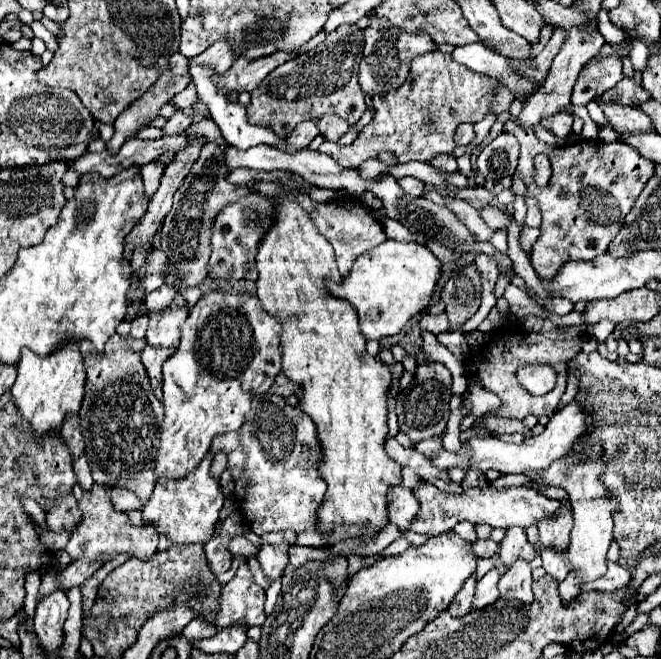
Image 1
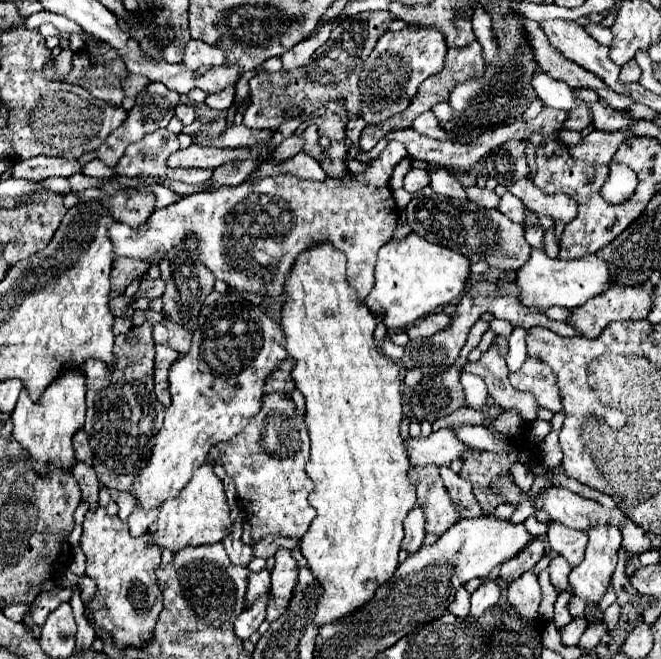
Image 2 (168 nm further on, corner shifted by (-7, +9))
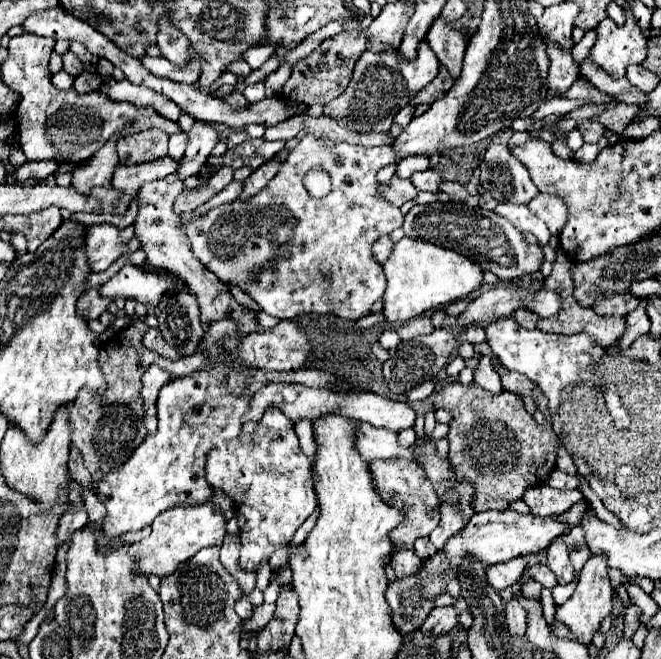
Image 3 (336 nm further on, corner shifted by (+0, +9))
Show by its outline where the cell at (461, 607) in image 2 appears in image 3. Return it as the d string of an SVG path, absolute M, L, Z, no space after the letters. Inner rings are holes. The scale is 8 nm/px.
M440 606L430 612L426 622L420 626L422 632L432 632L432 634L446 634L458 624L458 614L454 606Z

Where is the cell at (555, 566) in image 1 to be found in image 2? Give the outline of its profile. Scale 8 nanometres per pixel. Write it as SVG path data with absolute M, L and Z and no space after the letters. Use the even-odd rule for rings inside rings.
M553 556L551 558L551 564L549 564L547 572L549 572L551 584L555 588L567 588L567 576L571 572L571 566L561 556Z

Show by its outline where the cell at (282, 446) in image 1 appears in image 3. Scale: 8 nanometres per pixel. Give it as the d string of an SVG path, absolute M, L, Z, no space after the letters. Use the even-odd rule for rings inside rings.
M268 408L262 420L246 422L240 436L230 440L226 448L216 448L206 456L206 480L210 486L224 490L246 518L246 526L240 532L240 566L244 570L258 570L262 560L268 560L278 546L290 542L316 508L316 494L308 474L310 460L300 450L292 426L292 420L278 408Z

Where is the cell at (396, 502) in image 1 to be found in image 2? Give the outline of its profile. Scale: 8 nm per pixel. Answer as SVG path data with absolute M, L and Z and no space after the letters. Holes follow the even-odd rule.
M415 506L405 520L405 538L401 542L401 548L407 554L415 554L423 546L423 538L425 538L425 516L421 508Z

